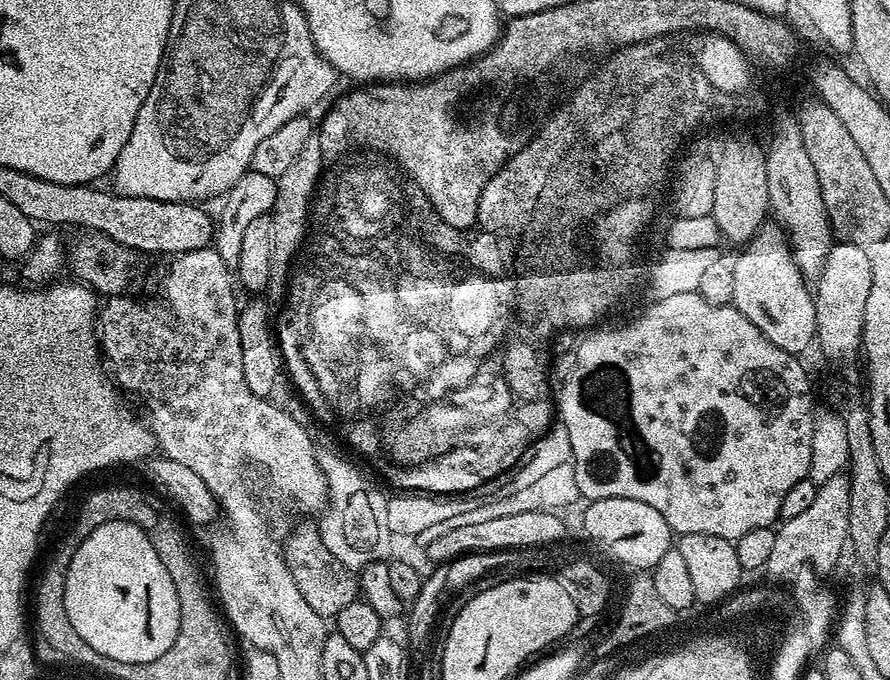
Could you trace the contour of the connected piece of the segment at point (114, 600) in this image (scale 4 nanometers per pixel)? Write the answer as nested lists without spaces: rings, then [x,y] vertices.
[[[111,520],[105,524],[97,524],[95,530],[78,546],[78,550],[74,550],[74,558],[70,558],[70,566],[66,570],[66,594],[64,597],[70,626],[74,626],[74,630],[78,630],[78,638],[82,638],[82,642],[86,642],[86,646],[98,650],[98,654],[102,654],[106,658],[114,658],[115,661],[128,663],[154,662],[158,658],[162,658],[162,654],[166,654],[166,650],[170,650],[170,646],[174,646],[174,638],[178,638],[180,611],[174,582],[170,582],[170,574],[167,572],[166,566],[162,566],[162,558],[158,558],[158,550],[154,550],[148,535],[129,520]]]

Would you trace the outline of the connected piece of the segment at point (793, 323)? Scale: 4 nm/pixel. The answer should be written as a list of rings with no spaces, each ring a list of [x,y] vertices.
[[[776,222],[761,224],[735,257],[734,292],[731,303],[774,346],[793,354],[804,354],[816,340],[816,302],[806,285],[788,242],[788,234]]]

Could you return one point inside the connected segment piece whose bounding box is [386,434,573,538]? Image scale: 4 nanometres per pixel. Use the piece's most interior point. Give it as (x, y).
(409, 514)

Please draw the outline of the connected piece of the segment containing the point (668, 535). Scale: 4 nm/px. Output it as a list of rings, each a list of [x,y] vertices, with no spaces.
[[[602,498],[591,501],[587,507],[582,519],[586,521],[589,532],[632,564],[656,564],[658,558],[662,558],[662,554],[673,547],[672,527],[666,518],[662,518],[662,514],[658,514],[658,510],[654,510],[654,506],[646,506],[646,502],[638,502],[634,498]]]

